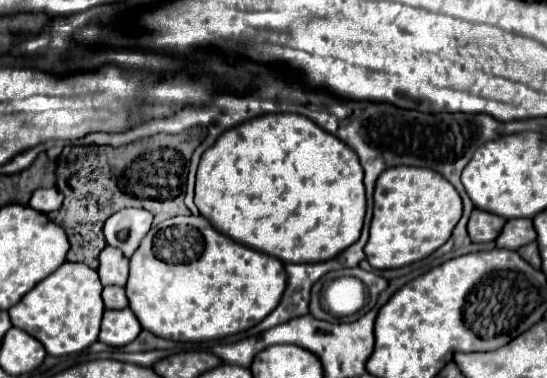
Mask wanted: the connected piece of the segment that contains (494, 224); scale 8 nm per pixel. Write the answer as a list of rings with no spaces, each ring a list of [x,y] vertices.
[[[473,209],[467,231],[473,243],[487,243],[487,241],[495,241],[495,237],[499,235],[499,229],[503,229],[505,219],[481,209]]]

